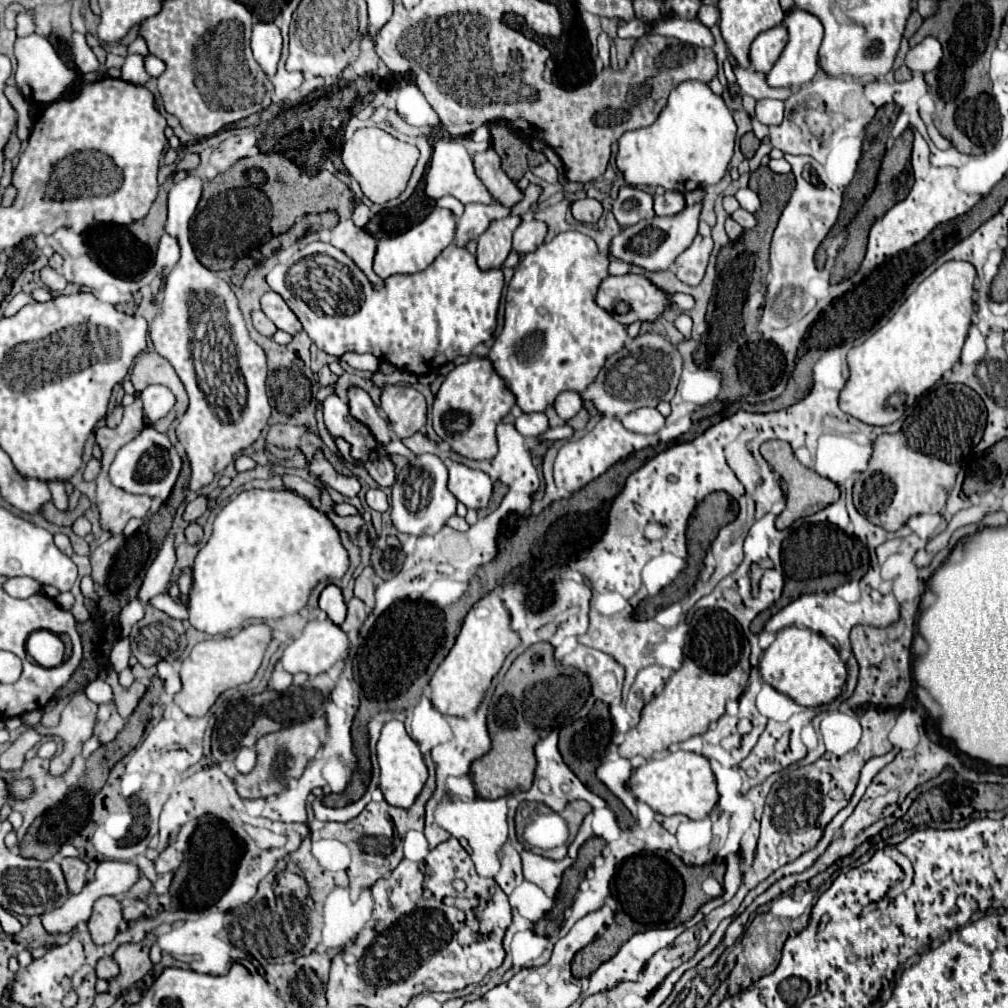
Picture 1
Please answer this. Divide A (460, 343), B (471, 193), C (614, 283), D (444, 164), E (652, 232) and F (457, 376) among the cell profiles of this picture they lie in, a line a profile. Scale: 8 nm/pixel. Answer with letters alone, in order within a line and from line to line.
A
B D
C
E
F

